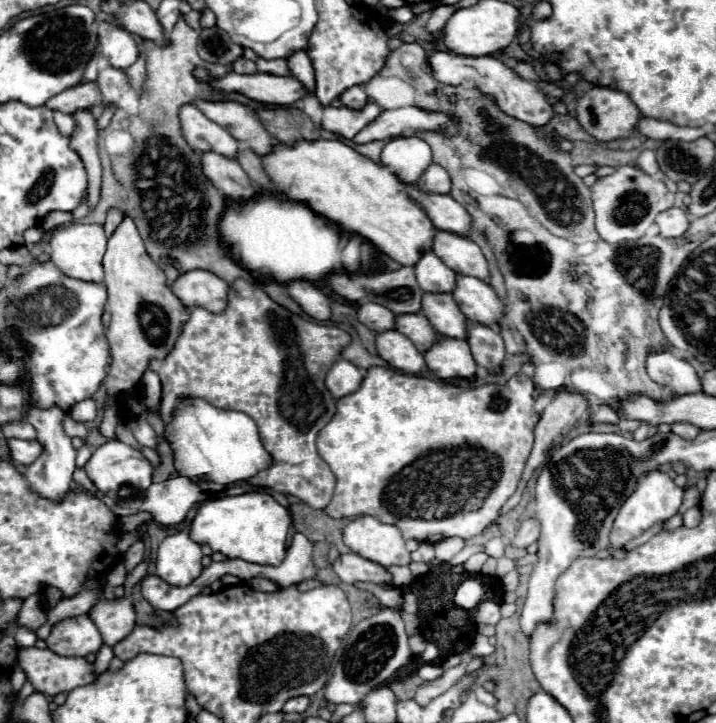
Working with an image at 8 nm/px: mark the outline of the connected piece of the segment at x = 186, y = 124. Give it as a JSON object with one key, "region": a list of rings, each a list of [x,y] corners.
{"region":[[[187,104],[179,112],[183,136],[191,148],[199,152],[217,152],[227,158],[237,158],[237,140],[219,124],[211,122],[199,108]]]}

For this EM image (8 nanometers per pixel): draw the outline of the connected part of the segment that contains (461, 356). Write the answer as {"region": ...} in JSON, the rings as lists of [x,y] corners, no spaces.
{"region":[[[443,338],[429,352],[425,352],[425,362],[429,370],[441,380],[449,380],[449,378],[473,380],[477,370],[467,340]]]}

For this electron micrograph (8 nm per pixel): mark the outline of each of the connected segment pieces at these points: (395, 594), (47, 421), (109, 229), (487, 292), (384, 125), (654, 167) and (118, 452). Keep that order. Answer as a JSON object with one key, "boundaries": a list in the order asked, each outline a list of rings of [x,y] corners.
{"boundaries":[[[[355,582],[355,586],[359,590],[367,590],[373,596],[377,596],[377,600],[387,608],[397,610],[397,608],[403,606],[403,596],[401,596],[401,590],[397,590],[397,588],[383,588],[383,586],[373,584],[373,582]]],[[[25,374],[25,382],[27,382],[27,400],[29,400],[29,410],[25,420],[31,422],[37,428],[37,440],[43,446],[43,454],[25,468],[25,478],[31,484],[31,488],[39,494],[45,496],[49,500],[61,500],[65,498],[65,494],[71,490],[71,482],[73,482],[73,470],[75,470],[75,448],[71,444],[71,438],[63,432],[63,418],[65,418],[65,410],[61,410],[59,406],[53,408],[39,408],[31,394],[29,394],[29,374]]],[[[109,208],[109,210],[107,210],[107,220],[105,220],[105,224],[103,224],[107,236],[113,234],[113,228],[117,228],[117,224],[121,222],[121,216],[123,216],[123,212],[117,210],[117,208]]],[[[457,276],[457,288],[453,292],[461,312],[473,324],[483,326],[499,326],[505,316],[505,306],[497,298],[495,290],[477,278],[471,276]]],[[[415,106],[399,110],[383,110],[371,124],[359,130],[351,142],[367,144],[373,140],[391,140],[403,134],[403,130],[441,130],[455,134],[455,120],[443,112],[427,112]]],[[[643,150],[635,162],[645,174],[657,174],[659,172],[659,164],[657,164],[657,158],[655,158],[655,150]]],[[[109,440],[91,454],[89,462],[85,464],[85,472],[93,480],[97,490],[101,490],[111,500],[115,500],[117,506],[129,508],[129,510],[141,510],[145,492],[151,484],[153,466],[139,450],[131,448],[129,444],[125,444],[121,440]]]]}

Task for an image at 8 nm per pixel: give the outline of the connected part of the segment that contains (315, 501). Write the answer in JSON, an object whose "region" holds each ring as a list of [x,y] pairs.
{"region":[[[243,278],[231,284],[229,304],[225,312],[211,314],[199,306],[191,306],[187,310],[189,318],[183,324],[183,334],[179,334],[173,350],[165,358],[153,358],[149,362],[149,370],[157,372],[163,384],[161,418],[165,422],[169,420],[175,398],[179,396],[199,396],[217,408],[249,414],[259,426],[265,450],[273,456],[273,466],[259,472],[253,480],[249,480],[249,484],[297,496],[311,508],[323,510],[329,504],[335,488],[335,476],[315,448],[317,432],[333,418],[335,408],[335,400],[325,388],[323,378],[325,372],[333,366],[333,362],[339,358],[341,350],[349,344],[349,334],[339,326],[305,320],[303,316],[285,310],[283,306],[273,302],[261,288],[253,286]]]}

